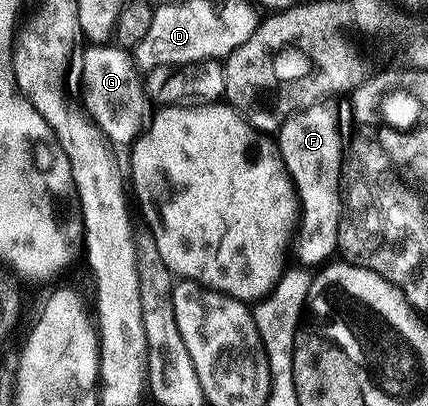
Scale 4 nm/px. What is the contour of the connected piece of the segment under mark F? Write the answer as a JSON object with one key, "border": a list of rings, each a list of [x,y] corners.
{"border":[[[320,102],[304,112],[296,112],[277,133],[279,158],[297,197],[299,241],[295,244],[295,256],[303,266],[319,266],[330,261],[336,255],[339,242],[339,166],[343,162],[345,140],[339,137],[339,124],[329,105]]]}

